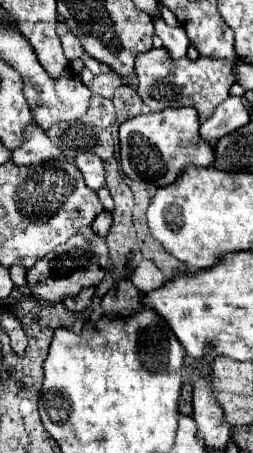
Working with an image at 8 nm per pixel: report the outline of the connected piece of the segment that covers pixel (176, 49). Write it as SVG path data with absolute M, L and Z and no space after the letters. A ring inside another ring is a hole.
M161 17L155 19L153 25L155 25L155 33L163 41L163 49L167 51L169 59L181 59L181 57L185 57L187 47L189 47L189 39L187 39L185 31L181 27L167 27Z

